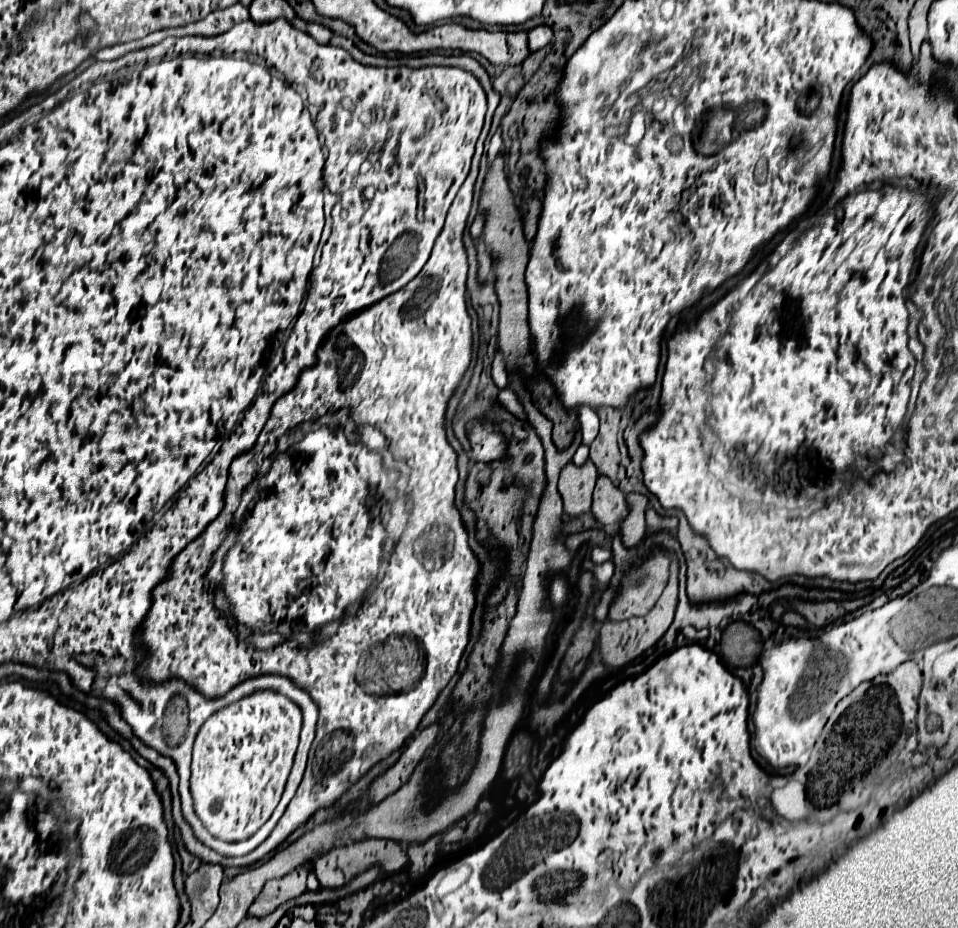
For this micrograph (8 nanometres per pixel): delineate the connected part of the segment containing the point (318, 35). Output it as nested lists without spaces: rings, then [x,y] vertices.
[[[306,22],[306,32],[308,32],[310,36],[314,36],[314,38],[318,40],[318,44],[330,44],[332,38],[334,38],[334,34],[332,34],[326,26],[314,24],[314,22]]]

